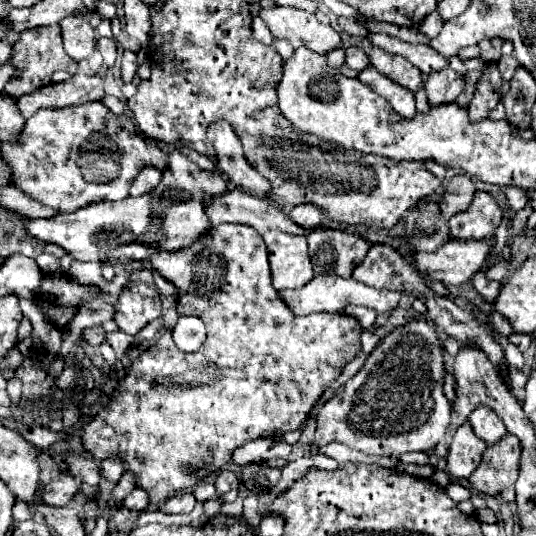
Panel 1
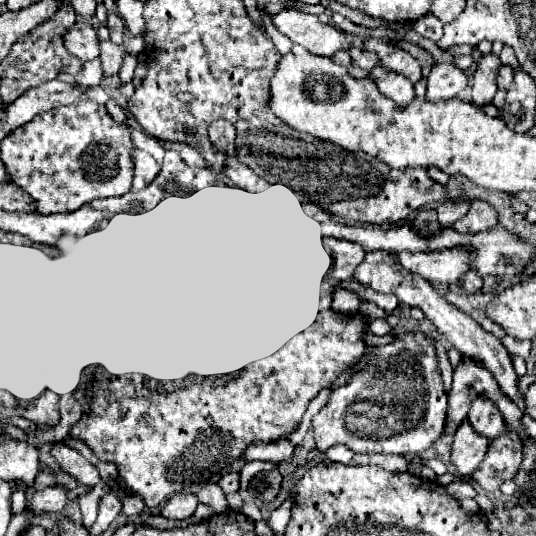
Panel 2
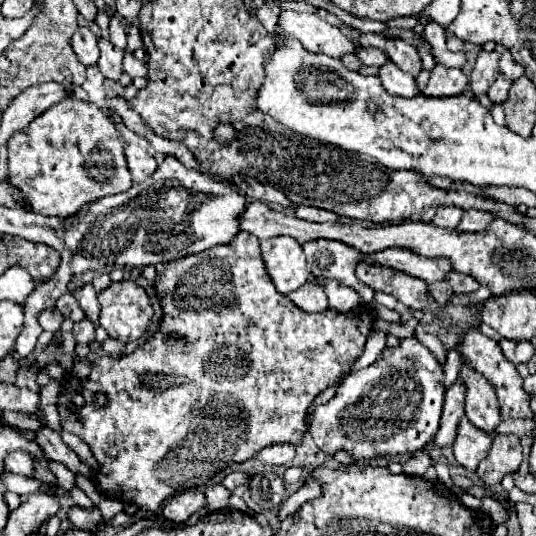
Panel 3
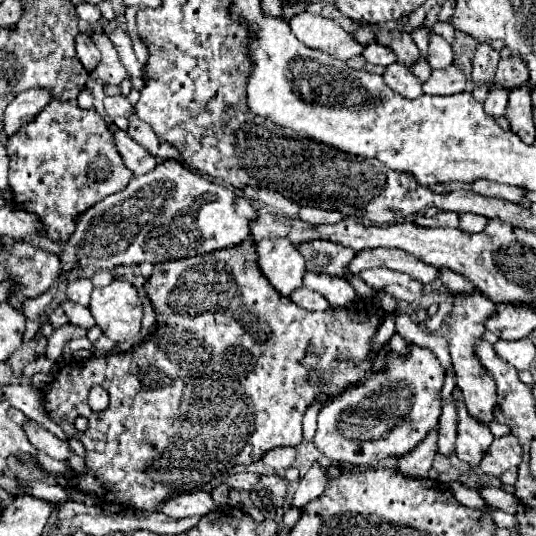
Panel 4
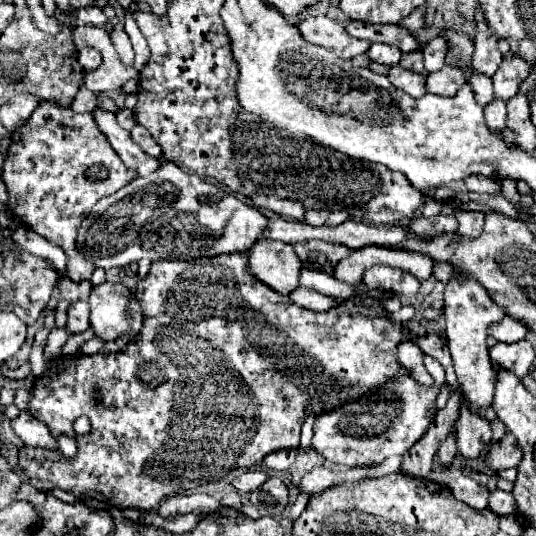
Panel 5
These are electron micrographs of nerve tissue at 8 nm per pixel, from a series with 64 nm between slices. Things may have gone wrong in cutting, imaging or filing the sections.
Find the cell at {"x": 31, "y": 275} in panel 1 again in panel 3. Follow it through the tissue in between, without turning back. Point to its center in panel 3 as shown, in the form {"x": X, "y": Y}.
{"x": 17, "y": 285}

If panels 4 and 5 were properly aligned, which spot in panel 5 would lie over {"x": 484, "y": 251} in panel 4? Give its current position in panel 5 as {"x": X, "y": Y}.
{"x": 484, "y": 251}

